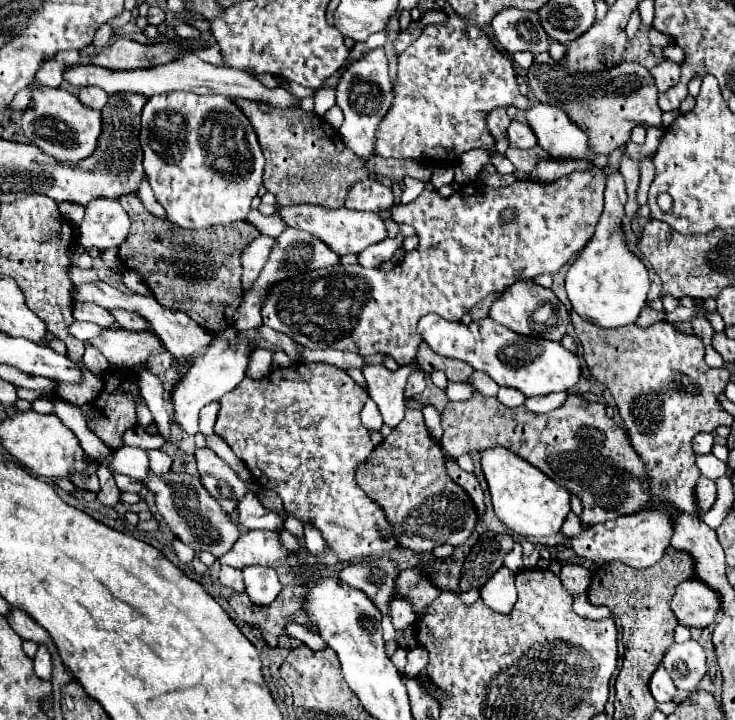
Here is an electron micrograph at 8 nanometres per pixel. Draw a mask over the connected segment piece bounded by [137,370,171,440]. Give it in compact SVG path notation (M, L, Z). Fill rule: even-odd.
M147 370L139 372L137 380L139 380L141 396L145 398L149 410L151 410L151 414L153 414L153 418L155 418L155 424L157 424L157 428L159 428L159 434L161 434L165 440L169 440L169 432L171 432L171 430L169 430L169 426L171 426L171 412L167 410L169 406L167 406L167 402L163 400L163 384L161 384L161 380L159 380L155 374L147 372Z

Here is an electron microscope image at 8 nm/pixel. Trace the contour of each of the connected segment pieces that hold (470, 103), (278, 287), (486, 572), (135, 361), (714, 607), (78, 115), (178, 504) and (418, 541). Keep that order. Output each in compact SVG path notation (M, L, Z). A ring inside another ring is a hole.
M451 14L443 24L425 26L423 34L399 56L397 76L393 84L393 104L385 114L385 120L381 120L381 124L377 126L375 154L383 158L427 158L435 164L443 164L461 158L461 154L473 148L489 148L491 164L497 168L497 172L513 174L515 168L511 160L495 150L495 140L487 128L487 114L493 108L509 106L515 106L519 110L529 108L529 98L519 92L513 64L505 56L497 54L495 44L481 28L465 24L463 18Z
M593 166L589 170L575 170L549 184L515 180L511 186L491 188L481 182L473 182L461 186L449 198L441 198L433 188L425 188L417 200L395 204L391 210L391 216L397 222L411 224L419 234L419 246L407 252L393 270L385 272L381 268L361 268L359 264L337 264L277 282L269 288L263 300L263 324L293 336L293 340L311 350L331 348L355 352L359 356L371 356L375 352L391 354L399 366L405 366L417 356L417 348L423 342L417 332L417 322L427 312L435 312L445 320L457 322L477 302L509 288L517 280L533 280L543 272L555 274L561 266L569 264L595 232L603 208L605 180L607 174ZM507 208L513 208L511 222L501 220L501 212Z
M483 534L463 562L459 590L479 590L503 566L503 560L513 550L513 544L515 540L509 534Z
M107 328L99 338L93 338L91 342L111 364L117 364L119 368L145 364L151 356L167 352L165 344L161 344L161 338L149 330L129 332L123 328Z
M695 578L681 582L671 600L671 610L675 618L687 628L705 628L713 624L719 608L719 596Z
M35 88L31 102L23 114L21 126L31 144L39 146L55 160L67 164L77 164L89 158L97 150L99 136L103 132L101 112L83 106L79 98L63 88Z
M147 472L143 484L151 492L155 492L155 506L159 514L165 518L165 522L171 526L175 538L179 538L195 552L211 552L213 556L221 558L225 552L231 550L231 546L239 538L239 528L219 508L217 500L211 498L211 494L205 490L199 478L181 472L167 472L167 474Z
M405 410L405 418L393 428L393 432L379 446L373 448L369 460L357 466L355 480L361 486L361 490L365 490L369 498L379 502L379 506L385 510L391 530L395 532L403 548L409 548L413 552L431 552L435 546L441 544L461 546L475 532L479 520L477 508L473 508L473 500L469 500L469 494L445 472L439 442L429 436L421 410Z

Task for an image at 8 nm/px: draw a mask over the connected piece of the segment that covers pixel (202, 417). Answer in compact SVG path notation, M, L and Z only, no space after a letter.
M211 402L207 404L201 414L199 414L199 430L205 434L205 436L215 436L213 432L213 424L217 420L217 408L219 408L219 402Z

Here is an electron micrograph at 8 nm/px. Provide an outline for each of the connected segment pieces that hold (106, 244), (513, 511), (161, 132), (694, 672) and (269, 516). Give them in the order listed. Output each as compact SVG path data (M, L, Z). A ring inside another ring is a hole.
M97 198L85 208L85 218L79 226L79 242L83 248L117 248L129 232L129 216L119 200Z
M505 448L481 452L481 466L489 484L495 514L509 530L525 538L555 536L561 532L561 526L571 512L571 492L567 488L557 486L541 470Z
M187 92L157 94L143 106L139 142L149 184L173 224L207 228L247 220L251 200L263 184L265 158L251 122L241 110L233 110L229 98Z
M687 640L683 644L673 644L661 662L671 674L677 690L693 692L699 680L705 676L705 652L699 642Z
M247 492L243 496L243 500L239 500L237 504L237 512L239 512L239 522L243 528L247 530L255 530L255 528L267 528L267 530L275 530L279 524L279 516L275 512L269 512L259 496L255 492Z

